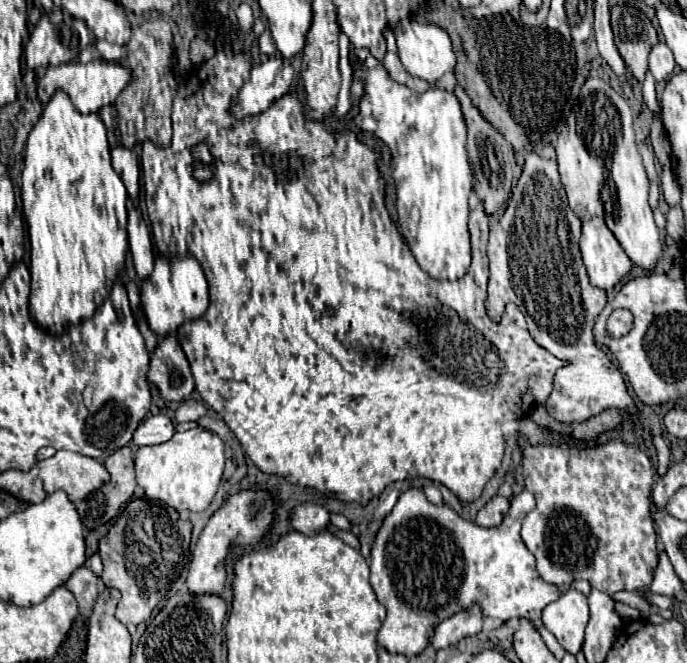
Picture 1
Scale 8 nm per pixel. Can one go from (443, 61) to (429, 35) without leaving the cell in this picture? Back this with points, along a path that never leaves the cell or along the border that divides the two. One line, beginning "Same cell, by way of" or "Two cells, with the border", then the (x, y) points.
Same cell, by way of (442, 53)

